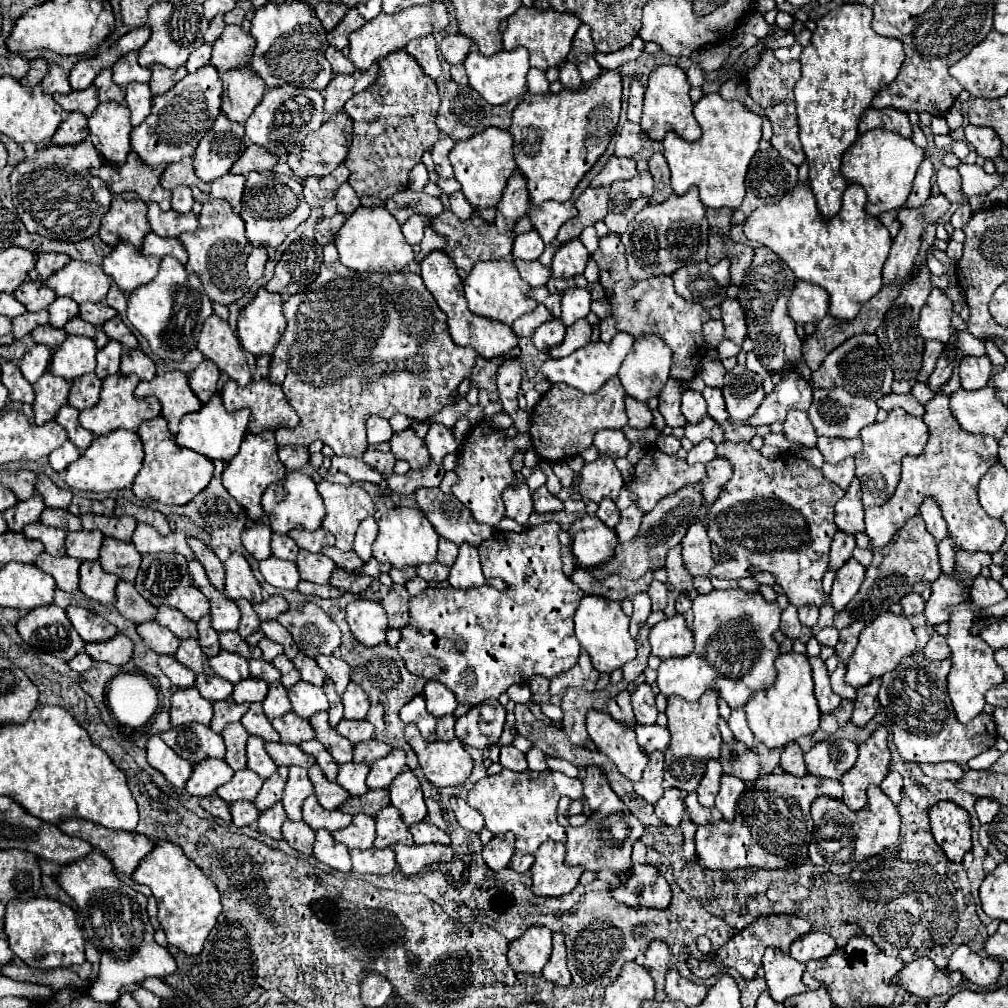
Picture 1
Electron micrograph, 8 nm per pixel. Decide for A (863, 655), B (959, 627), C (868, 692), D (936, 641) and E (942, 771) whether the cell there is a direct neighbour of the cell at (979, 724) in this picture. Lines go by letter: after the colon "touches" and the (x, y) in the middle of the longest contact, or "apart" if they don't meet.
A: touches (897, 665)
B: touches (951, 700)
C: touches (878, 693)
D: touches (932, 659)
E: touches (941, 761)

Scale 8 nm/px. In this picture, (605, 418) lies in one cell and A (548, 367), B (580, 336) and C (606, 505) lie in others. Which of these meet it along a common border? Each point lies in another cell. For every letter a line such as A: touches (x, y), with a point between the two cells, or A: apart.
A: touches (579, 390)
B: apart
C: apart

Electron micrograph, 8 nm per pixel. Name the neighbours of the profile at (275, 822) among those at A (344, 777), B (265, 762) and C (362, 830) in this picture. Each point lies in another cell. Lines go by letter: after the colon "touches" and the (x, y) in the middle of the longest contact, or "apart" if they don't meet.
A: apart
B: apart
C: apart

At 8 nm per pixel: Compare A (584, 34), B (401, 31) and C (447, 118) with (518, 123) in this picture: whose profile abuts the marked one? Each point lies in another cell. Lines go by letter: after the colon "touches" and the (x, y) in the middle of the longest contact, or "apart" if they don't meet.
A: touches (593, 78)
B: apart
C: touches (513, 111)

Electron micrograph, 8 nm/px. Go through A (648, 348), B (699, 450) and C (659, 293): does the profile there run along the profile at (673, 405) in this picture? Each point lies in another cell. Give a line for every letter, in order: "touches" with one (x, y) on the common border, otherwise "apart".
A: touches (663, 386)
B: apart
C: touches (678, 379)

